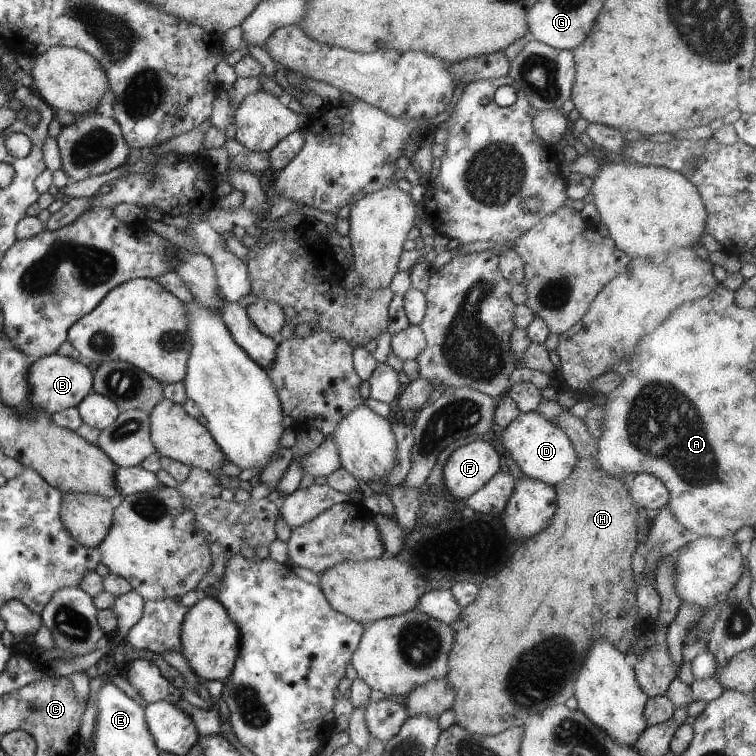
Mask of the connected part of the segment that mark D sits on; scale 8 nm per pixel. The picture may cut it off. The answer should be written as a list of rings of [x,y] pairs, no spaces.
[[[538,412],[521,413],[504,432],[502,432],[502,447],[510,453],[512,460],[529,478],[556,486],[566,480],[580,460],[570,438],[562,428],[550,422]]]

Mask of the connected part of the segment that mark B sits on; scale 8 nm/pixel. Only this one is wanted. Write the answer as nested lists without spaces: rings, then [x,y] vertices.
[[[53,353],[33,362],[28,372],[28,383],[32,403],[37,409],[52,415],[71,407],[78,407],[78,404],[92,393],[94,375],[83,361]]]

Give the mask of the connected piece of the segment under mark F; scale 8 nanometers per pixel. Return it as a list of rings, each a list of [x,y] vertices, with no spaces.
[[[476,440],[450,454],[444,466],[445,487],[459,502],[463,502],[504,469],[504,458],[494,446]]]

